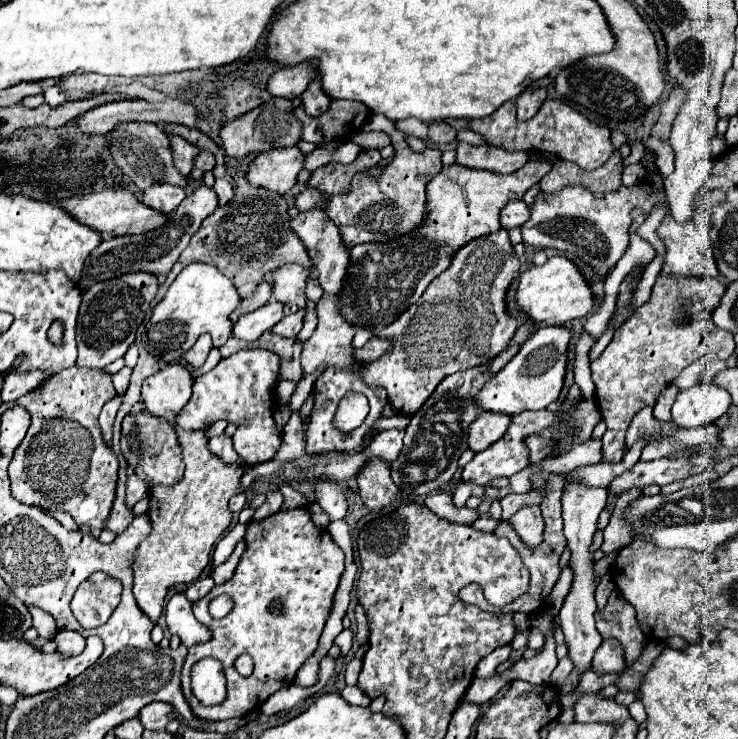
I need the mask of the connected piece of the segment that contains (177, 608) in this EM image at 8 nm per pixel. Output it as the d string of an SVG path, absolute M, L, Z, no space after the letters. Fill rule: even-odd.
M176 593L168 600L166 624L168 624L170 634L178 636L186 648L208 642L212 638L212 632L194 618L192 604L186 600L184 593Z

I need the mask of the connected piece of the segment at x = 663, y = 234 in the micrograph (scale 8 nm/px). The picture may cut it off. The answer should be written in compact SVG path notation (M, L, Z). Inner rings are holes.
M668 212L668 216L662 220L662 224L658 228L658 236L666 246L660 276L676 276L676 278L678 276L698 276L698 278L718 278L720 276L716 260L712 256L712 244L710 244L708 228L704 228L692 220L686 224L680 224Z

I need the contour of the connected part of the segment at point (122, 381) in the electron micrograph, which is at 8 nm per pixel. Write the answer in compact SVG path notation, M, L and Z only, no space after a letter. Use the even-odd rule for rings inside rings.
M124 366L124 368L120 370L120 372L116 372L116 374L112 376L112 382L114 382L114 387L118 396L126 392L126 388L128 388L128 378L130 378L130 374L132 374L132 368L126 368L126 366Z

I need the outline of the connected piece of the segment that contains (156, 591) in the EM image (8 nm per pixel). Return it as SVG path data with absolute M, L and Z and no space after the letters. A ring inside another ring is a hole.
M174 420L172 424L182 444L182 462L186 464L186 472L182 482L176 486L160 484L158 488L150 488L148 516L152 522L152 532L138 546L132 560L136 602L154 624L158 624L162 616L168 588L176 582L196 582L204 568L210 564L216 542L232 522L228 500L234 494L250 490L240 484L240 478L244 476L244 464L222 464L222 460L218 460L218 456L208 450L206 430L212 424L206 424L202 432L188 432L178 428Z

